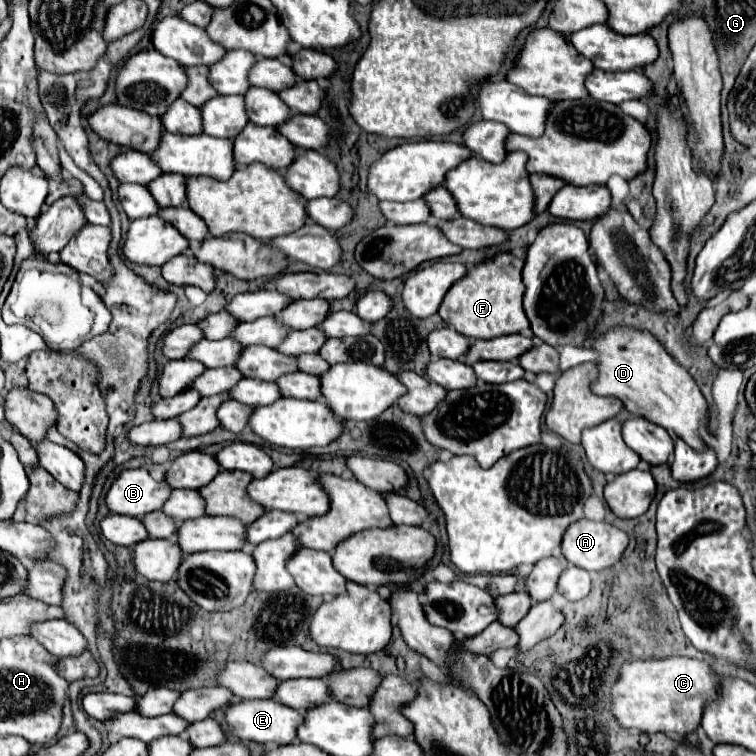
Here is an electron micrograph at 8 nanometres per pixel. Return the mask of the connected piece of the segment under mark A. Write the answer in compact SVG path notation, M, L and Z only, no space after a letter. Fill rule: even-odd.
M586 518L570 524L564 532L564 538L562 538L562 554L566 556L566 560L578 568L588 570L588 572L598 572L598 570L614 566L620 560L626 546L628 546L626 532L622 532L620 528L614 528L612 524L592 522Z

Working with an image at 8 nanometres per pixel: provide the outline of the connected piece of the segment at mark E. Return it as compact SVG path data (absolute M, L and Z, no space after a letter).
M272 698L270 700L242 700L242 702L228 704L224 708L224 720L230 732L240 740L280 746L280 744L290 744L294 740L294 730L298 728L298 722L302 722L302 714L274 702Z

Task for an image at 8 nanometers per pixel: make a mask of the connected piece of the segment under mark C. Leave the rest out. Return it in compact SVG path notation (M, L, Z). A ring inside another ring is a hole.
M682 656L664 660L632 660L620 668L618 680L612 684L610 712L616 722L628 730L686 736L700 726L704 702L716 696L718 682L718 674L714 674L702 660Z

